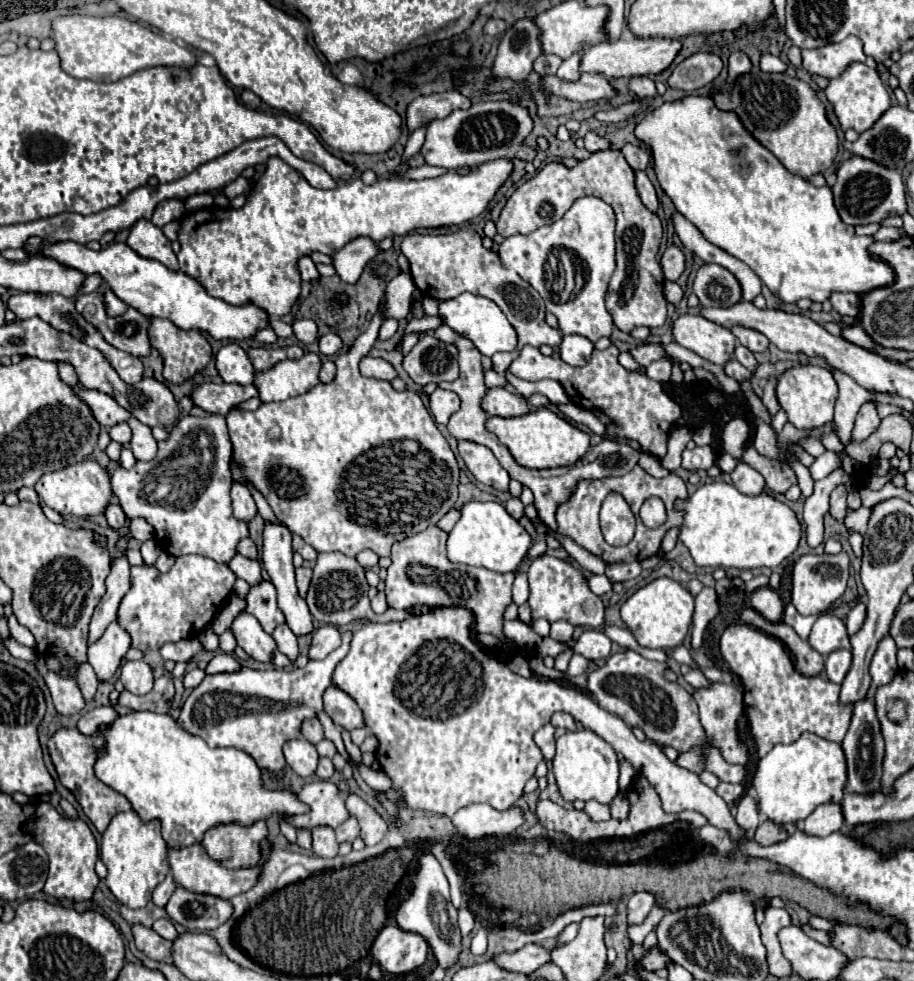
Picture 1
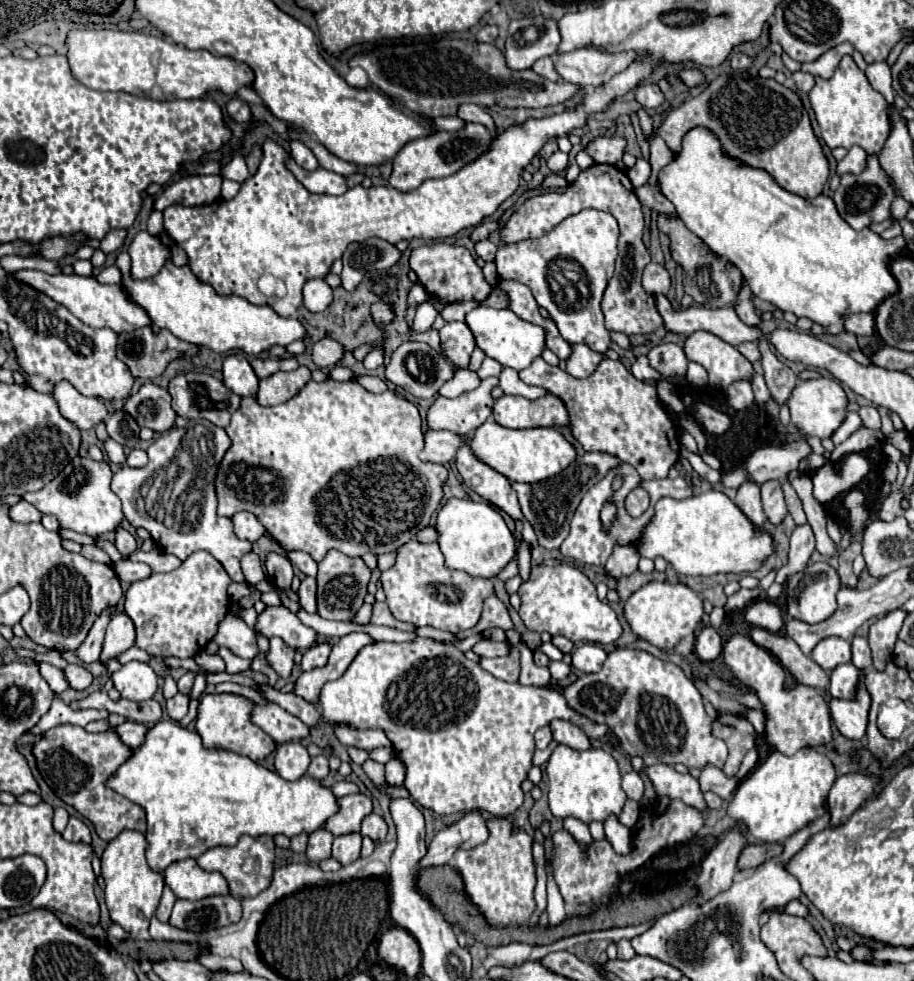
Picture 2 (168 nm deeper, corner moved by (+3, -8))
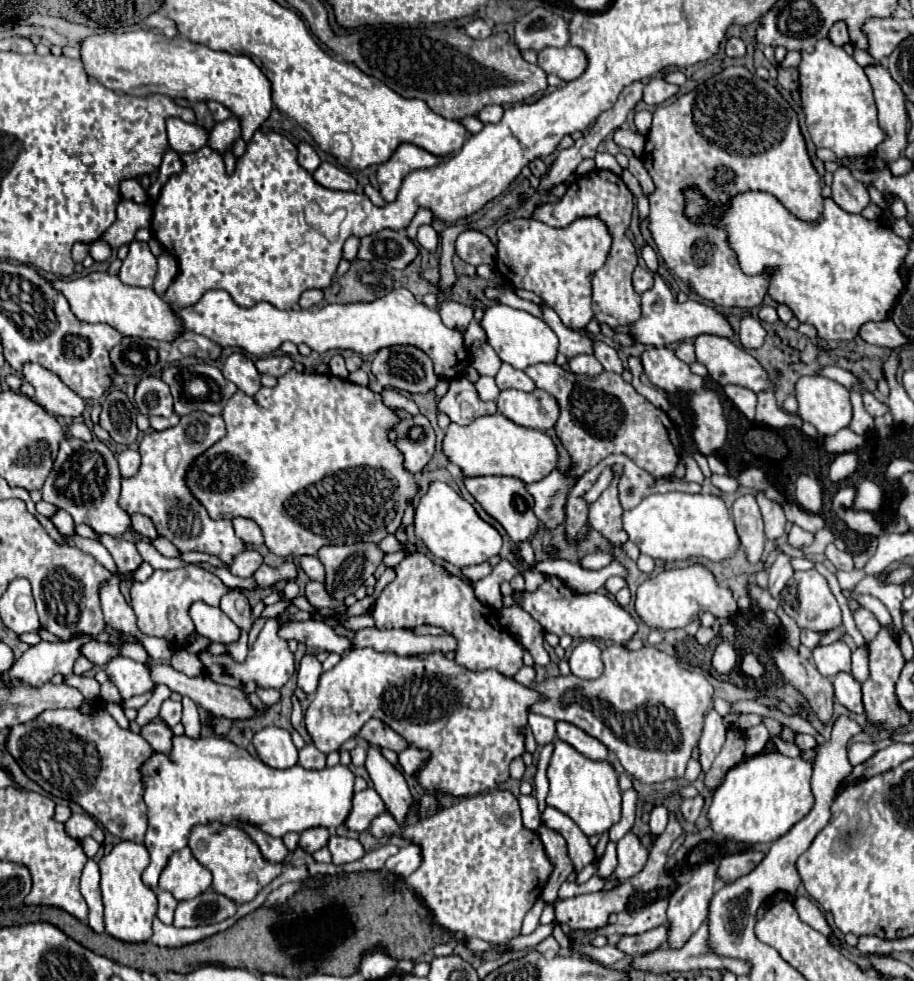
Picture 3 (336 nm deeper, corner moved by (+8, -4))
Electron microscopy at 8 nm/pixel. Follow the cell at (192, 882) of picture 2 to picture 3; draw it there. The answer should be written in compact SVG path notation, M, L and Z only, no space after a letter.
M186 846L176 852L160 874L160 890L168 890L176 900L192 900L206 892L212 884L212 874L204 868Z

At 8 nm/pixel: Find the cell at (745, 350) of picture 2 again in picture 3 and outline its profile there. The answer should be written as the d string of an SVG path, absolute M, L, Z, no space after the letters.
M746 316L740 324L740 342L744 348L760 348L766 338L766 330L760 320Z

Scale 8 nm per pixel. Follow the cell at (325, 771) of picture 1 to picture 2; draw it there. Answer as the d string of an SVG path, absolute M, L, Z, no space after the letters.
M315 756L311 758L311 766L307 770L309 776L313 776L315 780L323 780L329 774L329 764L327 764L327 756Z

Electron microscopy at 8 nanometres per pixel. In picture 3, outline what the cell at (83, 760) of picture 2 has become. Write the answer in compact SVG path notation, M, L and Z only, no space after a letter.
M96 702L94 714L84 714L78 708L72 710L56 708L44 710L40 716L28 720L26 724L12 726L6 736L6 750L20 764L24 774L38 786L42 786L48 794L80 804L114 836L138 844L144 842L148 820L146 820L146 804L142 800L144 784L140 784L140 764L144 764L144 760L148 760L148 756L152 756L154 750L140 734L122 730L102 702Z

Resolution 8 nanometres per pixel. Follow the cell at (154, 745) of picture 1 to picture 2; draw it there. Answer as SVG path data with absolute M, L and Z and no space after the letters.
M163 720L149 728L141 748L131 750L129 760L117 768L117 772L107 780L107 786L145 810L145 838L149 844L147 862L155 872L163 872L177 860L197 858L213 846L233 846L243 834L285 834L291 838L301 832L315 832L339 810L335 796L319 780L303 776L295 782L289 782L279 774L263 768L261 764L249 760L247 756L227 750L207 750L201 746L201 738L195 730L183 728L173 720Z

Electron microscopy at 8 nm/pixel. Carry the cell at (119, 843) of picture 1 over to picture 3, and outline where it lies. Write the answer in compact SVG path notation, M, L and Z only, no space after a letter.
M120 842L100 860L100 890L104 900L104 928L122 942L148 942L152 938L152 920L156 916L156 894L144 886L142 872L148 866L148 850L144 844Z

